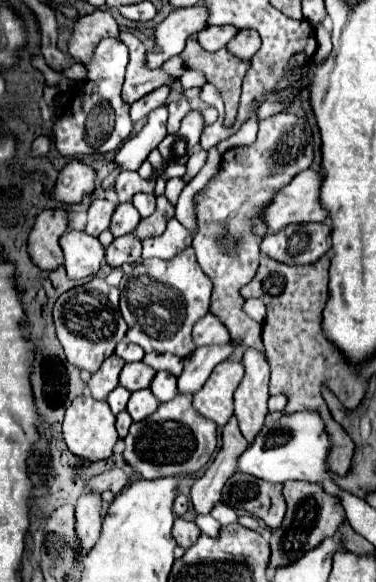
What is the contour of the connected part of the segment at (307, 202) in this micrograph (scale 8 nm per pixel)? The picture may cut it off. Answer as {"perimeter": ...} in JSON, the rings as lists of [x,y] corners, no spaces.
{"perimeter":[[[303,170],[289,186],[277,192],[275,200],[265,210],[265,224],[271,232],[285,228],[287,224],[325,222],[327,210],[321,206],[319,188],[323,174],[317,170]]]}

